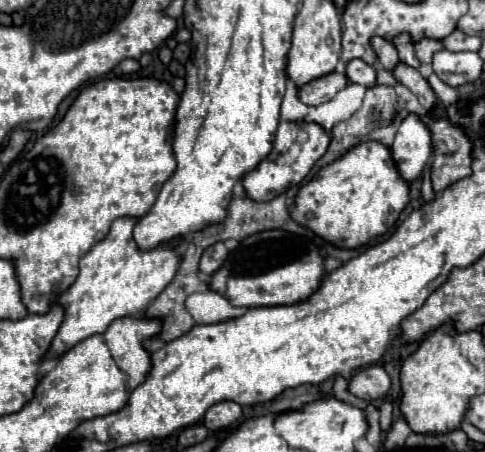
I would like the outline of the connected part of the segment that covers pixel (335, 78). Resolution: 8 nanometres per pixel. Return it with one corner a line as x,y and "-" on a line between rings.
329,73
329,75
323,75
323,77
307,83
305,87
301,87
299,97
307,105
321,105
321,103
333,99
347,83
349,83
349,79
345,75

